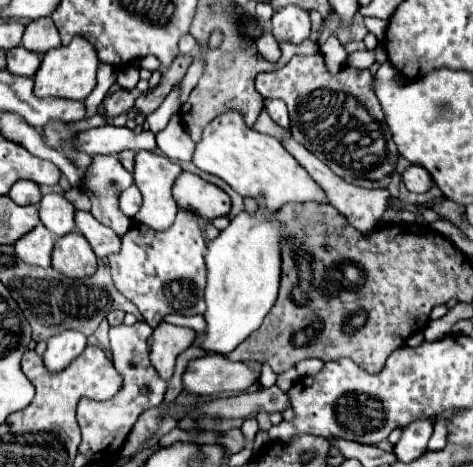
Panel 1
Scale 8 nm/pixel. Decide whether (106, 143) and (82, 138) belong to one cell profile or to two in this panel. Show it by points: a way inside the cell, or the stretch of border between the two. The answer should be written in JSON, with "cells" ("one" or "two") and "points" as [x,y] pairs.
{"cells":"one","points":[[106,142]]}

